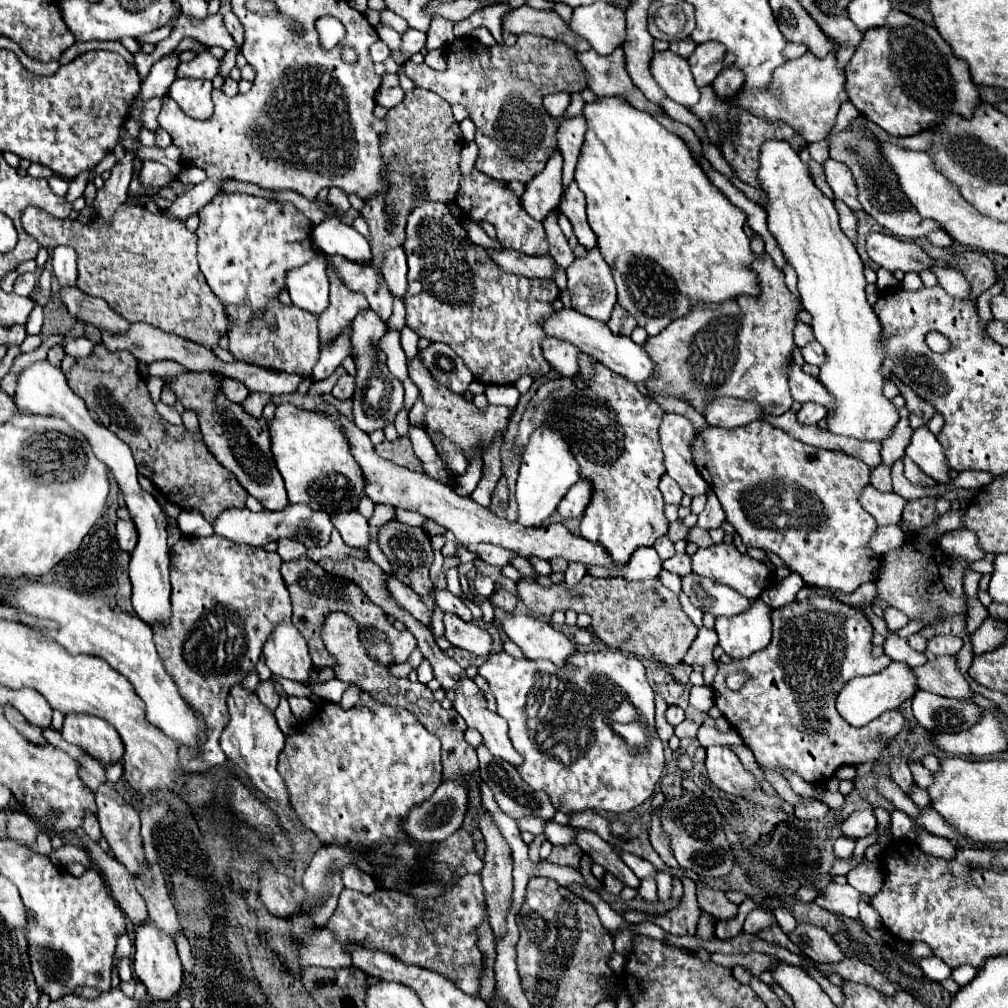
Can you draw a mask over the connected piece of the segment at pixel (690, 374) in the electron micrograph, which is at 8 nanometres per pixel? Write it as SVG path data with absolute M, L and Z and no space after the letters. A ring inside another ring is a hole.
M769 254L755 256L753 270L759 274L759 288L761 296L739 296L725 300L721 304L697 304L685 318L671 322L663 332L657 336L647 338L643 350L655 362L655 374L645 382L649 390L649 398L657 396L671 396L677 400L685 400L697 412L703 414L709 398L717 396L733 396L743 398L739 394L753 394L753 400L759 402L765 414L781 416L793 404L787 384L787 368L791 364L791 352L795 348L793 342L793 328L795 328L795 314L797 306L801 304L795 294L791 294L783 282L783 272L777 270Z

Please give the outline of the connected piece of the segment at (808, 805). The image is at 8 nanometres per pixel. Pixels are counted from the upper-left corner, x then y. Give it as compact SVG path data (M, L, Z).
M801 796L801 802L795 804L793 808L795 808L795 816L801 818L801 820L813 820L813 818L819 820L829 810L823 802L819 802L819 800L811 798L811 796Z

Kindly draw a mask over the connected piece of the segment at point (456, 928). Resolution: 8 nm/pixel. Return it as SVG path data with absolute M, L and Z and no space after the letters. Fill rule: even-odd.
M467 874L459 878L459 882L447 890L443 896L435 898L433 906L419 908L415 896L403 894L401 890L381 890L377 888L373 894L365 896L355 890L343 890L339 896L339 906L337 906L333 916L326 925L325 930L319 930L313 938L307 938L307 942L297 944L299 960L303 966L323 966L323 968L349 968L351 966L351 954L347 950L349 944L359 944L363 948L377 948L383 950L395 958L401 958L403 964L413 964L421 966L427 970L433 970L445 978L449 978L459 990L465 994L479 994L479 980L483 974L483 954L477 946L479 934L477 928L487 922L487 908L485 908L485 894L483 894L483 884L479 874Z

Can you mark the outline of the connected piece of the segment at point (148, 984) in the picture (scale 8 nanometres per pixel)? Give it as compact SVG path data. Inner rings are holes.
M151 920L139 926L135 930L135 936L137 936L135 938L135 960L133 960L135 978L147 988L147 994L151 996L151 1000L169 1000L171 996L179 992L181 982L183 982L183 968L181 968L181 960L177 956L173 938L157 930L157 926Z

